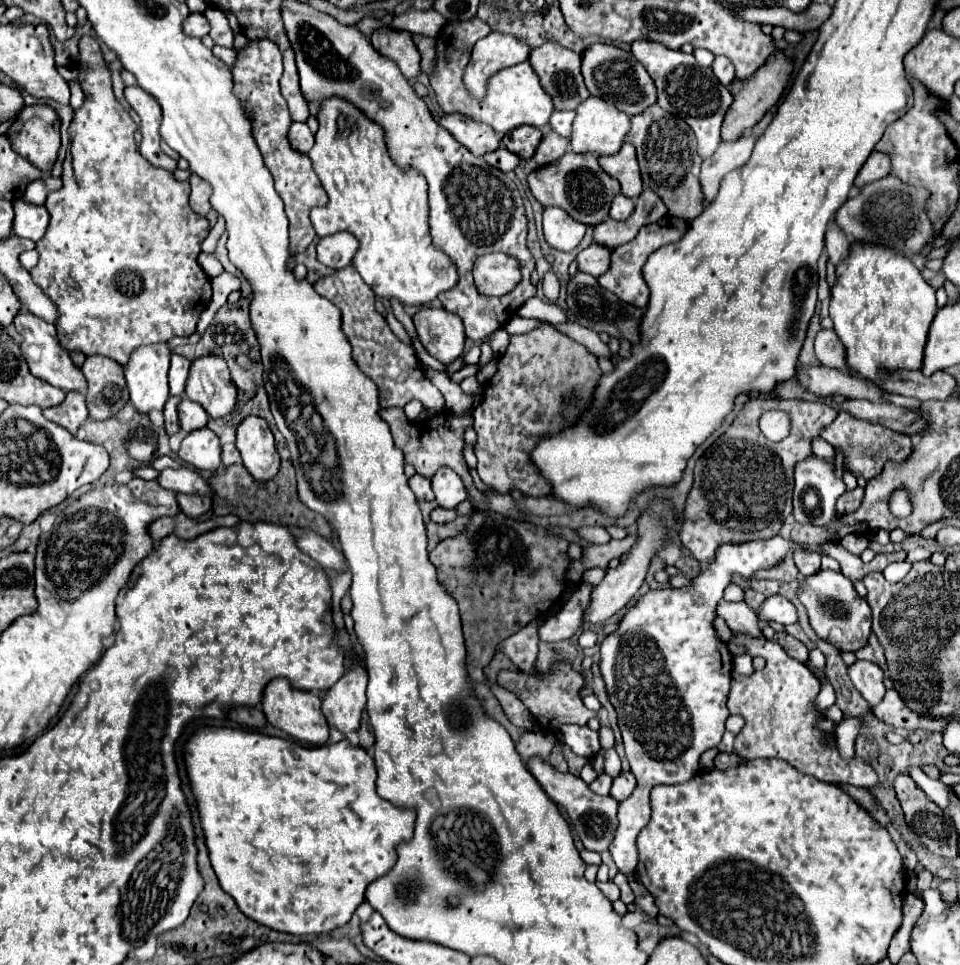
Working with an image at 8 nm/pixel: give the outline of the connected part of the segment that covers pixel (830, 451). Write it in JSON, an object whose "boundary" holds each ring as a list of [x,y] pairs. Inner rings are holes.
{"boundary":[[[822,438],[812,440],[812,450],[814,450],[816,456],[820,456],[820,458],[824,458],[824,460],[832,460],[834,454],[836,454],[834,448],[832,448],[826,440],[822,440]]]}

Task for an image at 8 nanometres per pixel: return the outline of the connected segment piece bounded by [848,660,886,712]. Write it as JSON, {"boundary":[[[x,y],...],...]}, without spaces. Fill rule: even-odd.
{"boundary":[[[858,660],[856,664],[852,664],[848,668],[850,680],[856,686],[856,690],[860,690],[860,694],[864,696],[864,700],[868,702],[868,710],[872,712],[872,708],[884,698],[886,694],[886,686],[884,686],[884,672],[872,664],[872,662],[864,662]]]}

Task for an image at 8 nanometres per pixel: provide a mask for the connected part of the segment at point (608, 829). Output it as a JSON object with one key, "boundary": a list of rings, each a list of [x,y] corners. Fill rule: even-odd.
{"boundary":[[[530,756],[528,762],[526,762],[530,774],[540,782],[540,786],[544,788],[544,792],[556,802],[560,804],[562,808],[566,808],[572,824],[574,824],[574,830],[576,834],[580,836],[582,844],[588,848],[588,850],[594,850],[594,852],[604,852],[608,850],[610,842],[612,842],[612,836],[616,832],[616,812],[618,812],[618,804],[612,796],[598,796],[594,792],[590,792],[588,784],[582,780],[582,778],[576,778],[572,776],[570,772],[558,772],[550,766],[548,760],[540,758],[540,756]]]}

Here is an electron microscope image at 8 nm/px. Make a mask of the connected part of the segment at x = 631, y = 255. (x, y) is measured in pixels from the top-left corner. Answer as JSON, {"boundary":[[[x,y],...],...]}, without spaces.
{"boundary":[[[664,216],[660,218],[658,222],[654,224],[648,224],[644,228],[640,228],[640,232],[636,234],[636,238],[632,242],[626,242],[618,248],[614,248],[612,252],[612,264],[608,268],[608,272],[604,272],[600,276],[600,286],[610,290],[612,294],[616,294],[620,300],[636,306],[636,308],[646,308],[648,304],[648,298],[650,298],[650,290],[648,286],[644,284],[644,278],[642,278],[642,266],[646,264],[648,256],[658,250],[660,246],[664,244],[670,244],[670,242],[678,242],[680,236],[684,236],[688,224],[680,218],[672,218],[672,216]]]}

